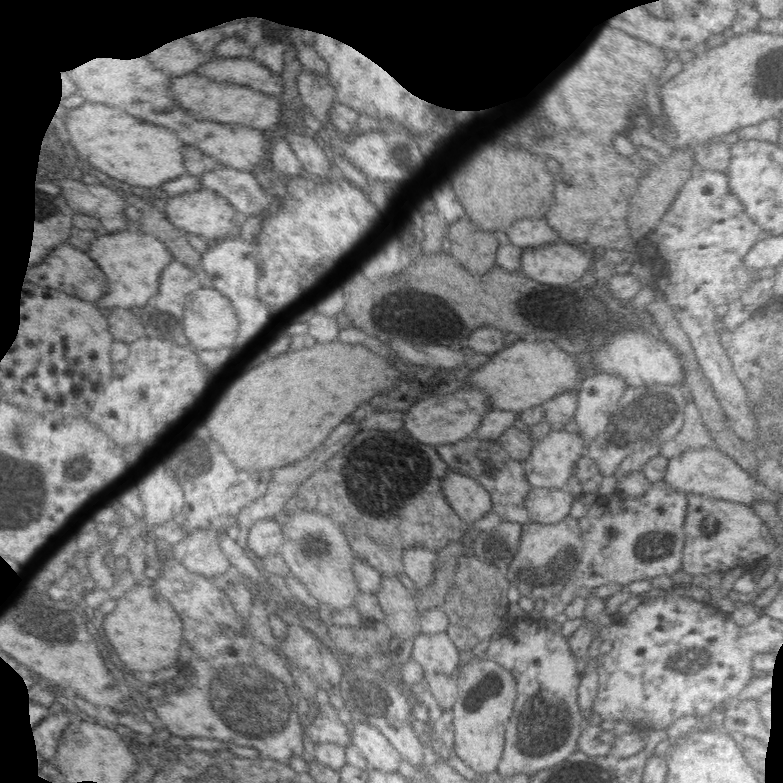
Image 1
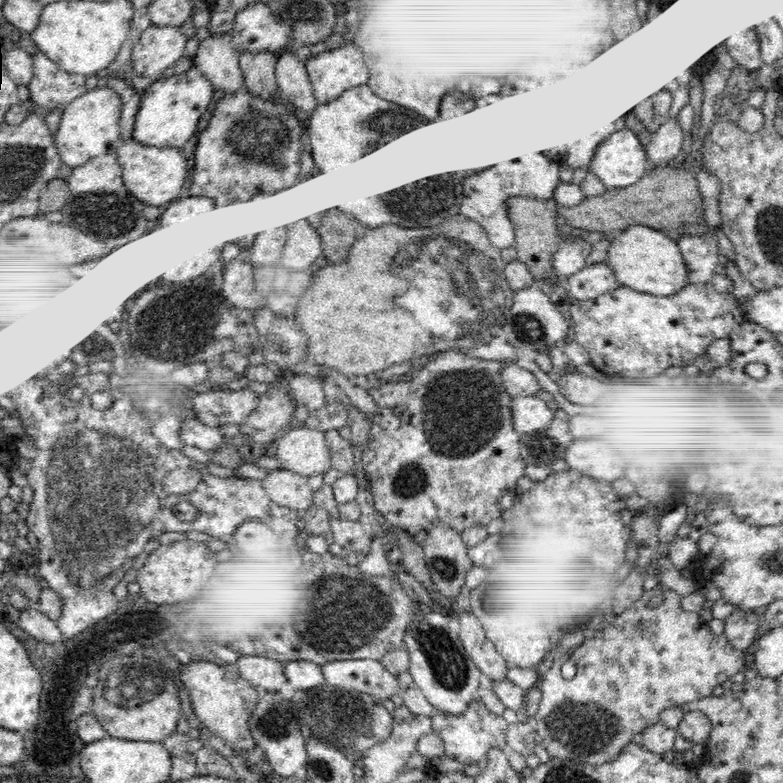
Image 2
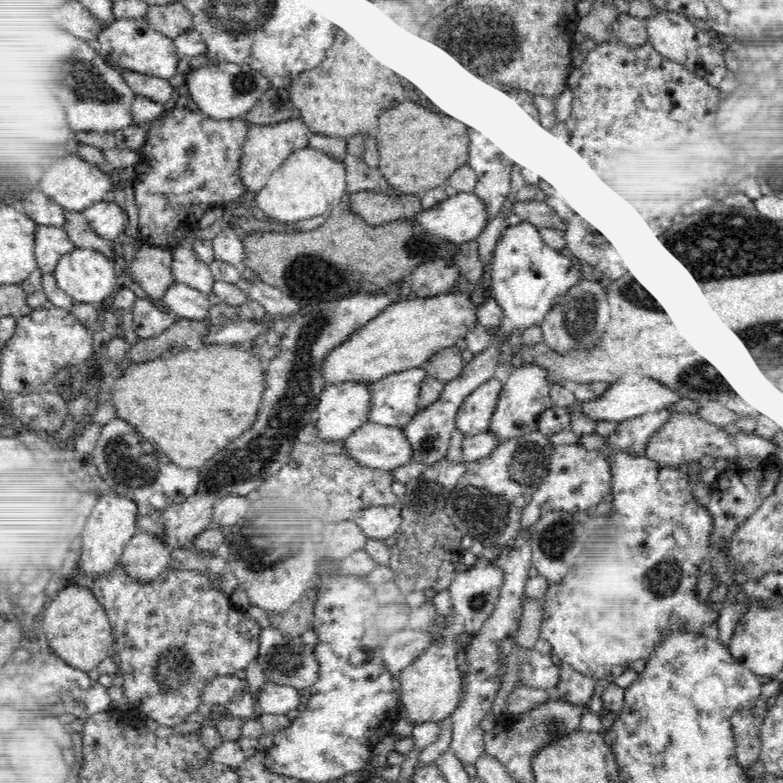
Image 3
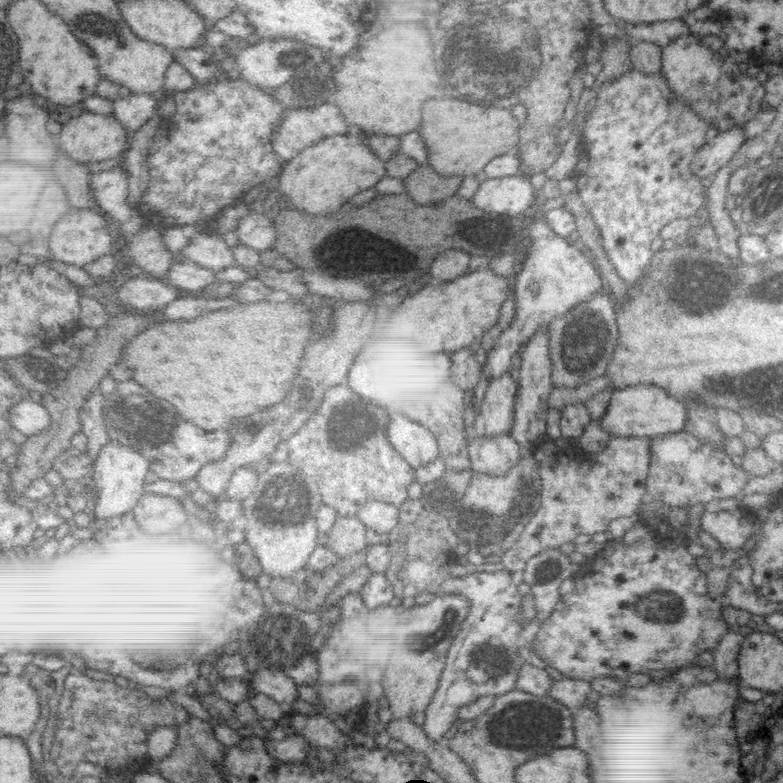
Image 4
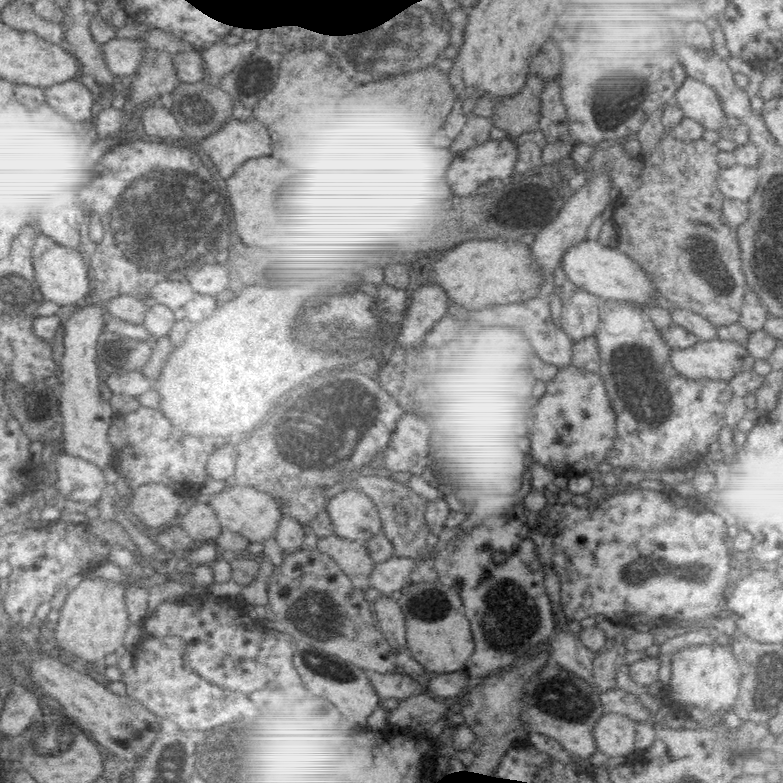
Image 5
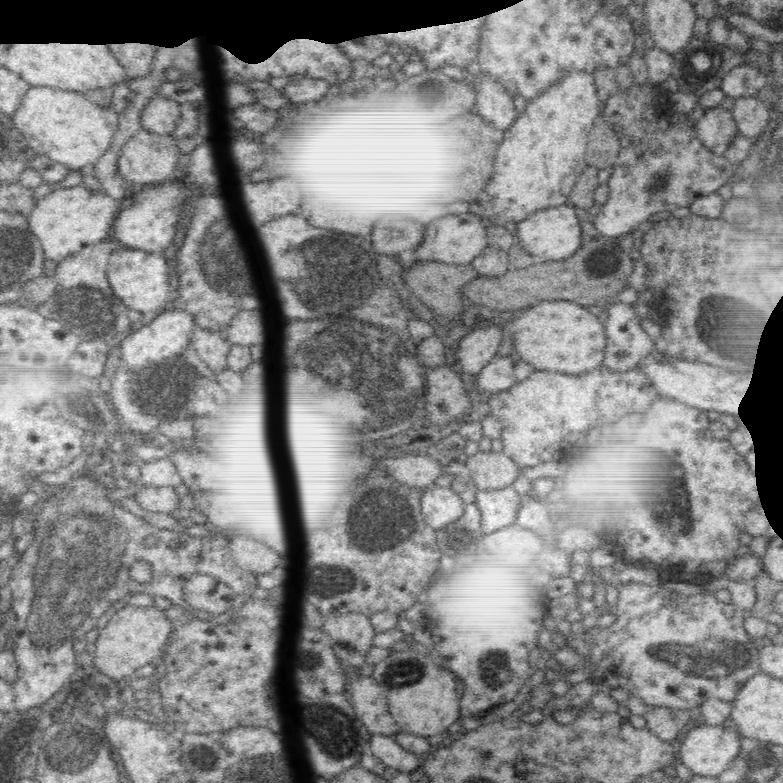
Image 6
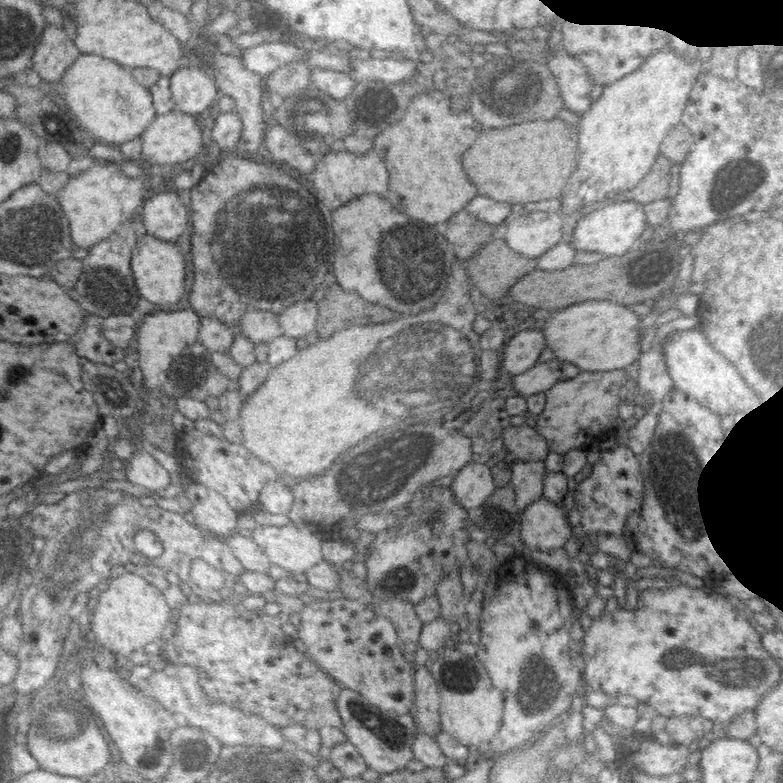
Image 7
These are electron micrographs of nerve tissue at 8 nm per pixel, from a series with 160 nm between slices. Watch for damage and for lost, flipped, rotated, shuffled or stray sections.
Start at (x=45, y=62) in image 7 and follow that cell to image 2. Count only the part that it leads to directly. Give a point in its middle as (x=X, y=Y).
(x=23, y=13)

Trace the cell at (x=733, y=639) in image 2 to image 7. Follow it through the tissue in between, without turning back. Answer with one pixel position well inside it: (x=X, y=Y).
(x=691, y=730)

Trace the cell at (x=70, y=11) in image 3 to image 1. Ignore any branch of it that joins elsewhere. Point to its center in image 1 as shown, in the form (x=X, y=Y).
(x=242, y=71)

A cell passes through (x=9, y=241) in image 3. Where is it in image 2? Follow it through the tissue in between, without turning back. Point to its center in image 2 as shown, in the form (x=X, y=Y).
(x=89, y=130)

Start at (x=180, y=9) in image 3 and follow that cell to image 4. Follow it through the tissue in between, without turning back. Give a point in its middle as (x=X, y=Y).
(x=214, y=5)

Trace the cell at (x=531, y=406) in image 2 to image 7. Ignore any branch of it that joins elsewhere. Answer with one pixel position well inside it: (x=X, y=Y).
(x=475, y=484)

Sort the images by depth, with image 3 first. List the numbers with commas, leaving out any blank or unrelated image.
3, 4, 1, 5, 7, 6, 2

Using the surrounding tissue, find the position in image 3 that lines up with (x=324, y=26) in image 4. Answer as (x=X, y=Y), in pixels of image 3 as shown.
(x=288, y=45)

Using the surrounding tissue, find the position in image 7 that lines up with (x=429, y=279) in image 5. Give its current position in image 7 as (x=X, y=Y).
(x=513, y=336)

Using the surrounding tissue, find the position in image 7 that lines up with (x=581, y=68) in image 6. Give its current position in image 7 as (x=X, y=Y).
(x=668, y=68)

